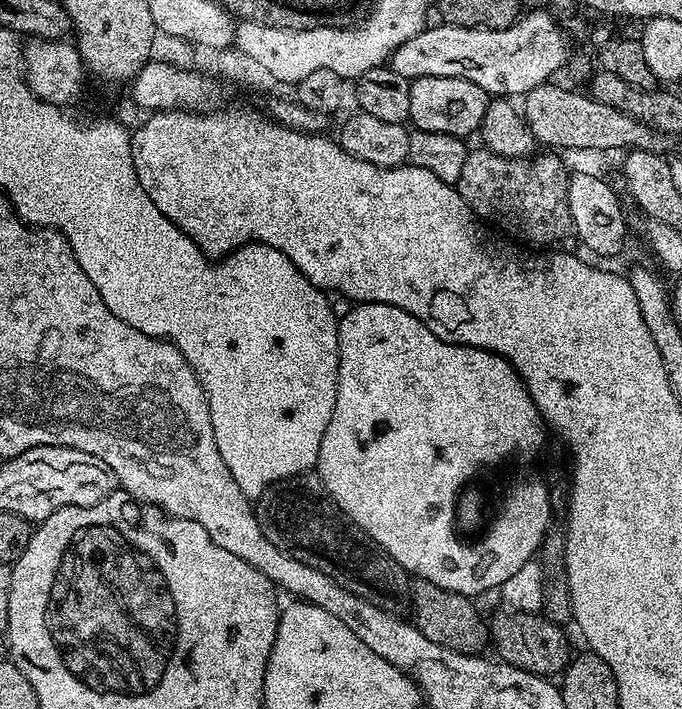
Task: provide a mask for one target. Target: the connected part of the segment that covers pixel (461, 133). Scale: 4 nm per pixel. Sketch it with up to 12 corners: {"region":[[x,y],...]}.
{"region":[[466,78],[410,83],[411,127],[479,133],[488,93]]}

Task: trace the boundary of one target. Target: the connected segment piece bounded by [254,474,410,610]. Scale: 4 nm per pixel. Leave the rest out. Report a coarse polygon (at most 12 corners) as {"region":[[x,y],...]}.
{"region":[[271,484],[254,504],[280,552],[392,610],[408,573],[321,494]]}

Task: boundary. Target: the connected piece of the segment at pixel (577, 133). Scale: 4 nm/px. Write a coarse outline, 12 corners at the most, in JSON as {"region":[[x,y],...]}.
{"region":[[540,84],[522,115],[545,149],[647,152],[661,137],[583,91]]}

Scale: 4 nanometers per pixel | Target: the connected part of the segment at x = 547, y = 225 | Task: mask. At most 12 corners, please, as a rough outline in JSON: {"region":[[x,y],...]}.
{"region":[[473,147],[454,185],[517,241],[573,231],[559,155]]}

